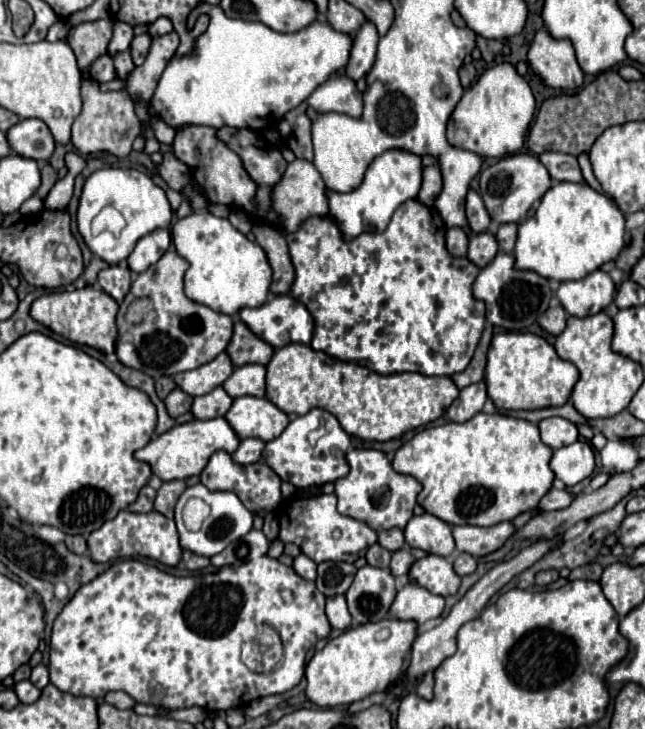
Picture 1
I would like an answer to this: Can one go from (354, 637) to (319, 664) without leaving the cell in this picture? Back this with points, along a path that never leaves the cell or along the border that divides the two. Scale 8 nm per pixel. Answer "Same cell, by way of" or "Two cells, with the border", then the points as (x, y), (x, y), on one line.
Same cell, by way of (343, 647), (338, 656), (319, 663)

